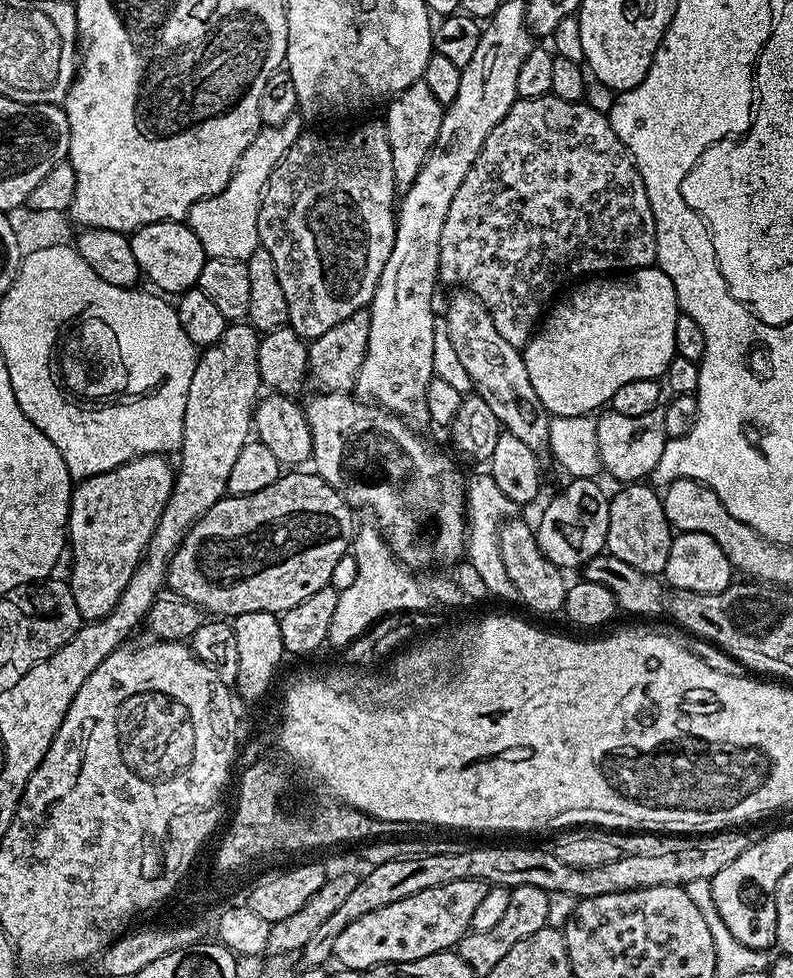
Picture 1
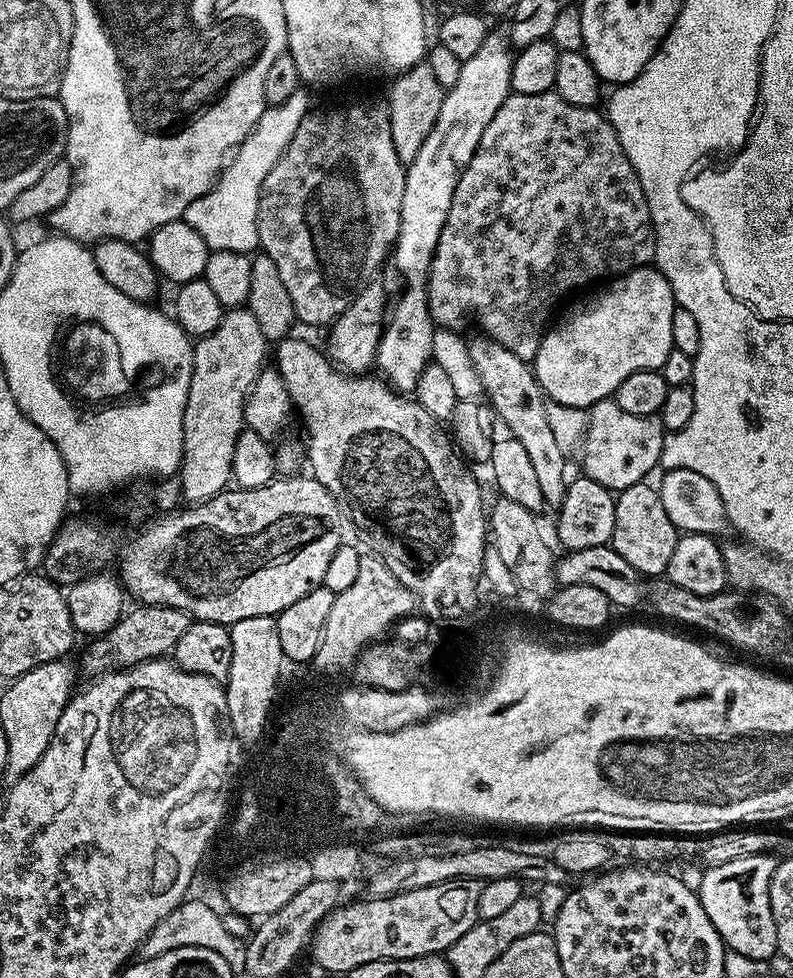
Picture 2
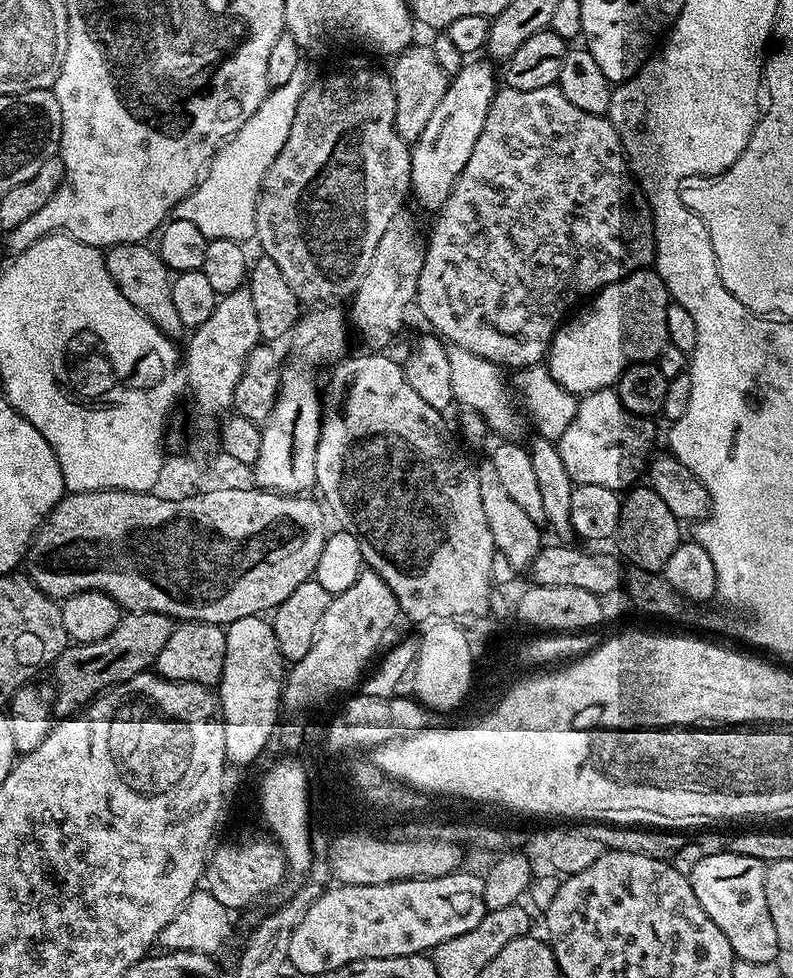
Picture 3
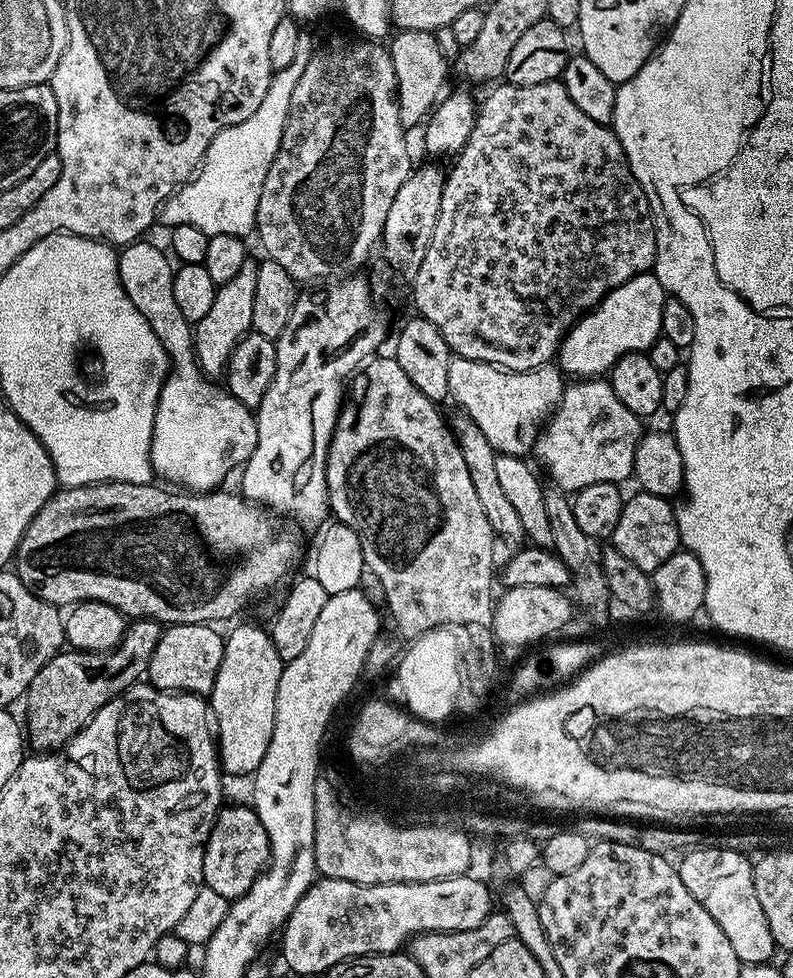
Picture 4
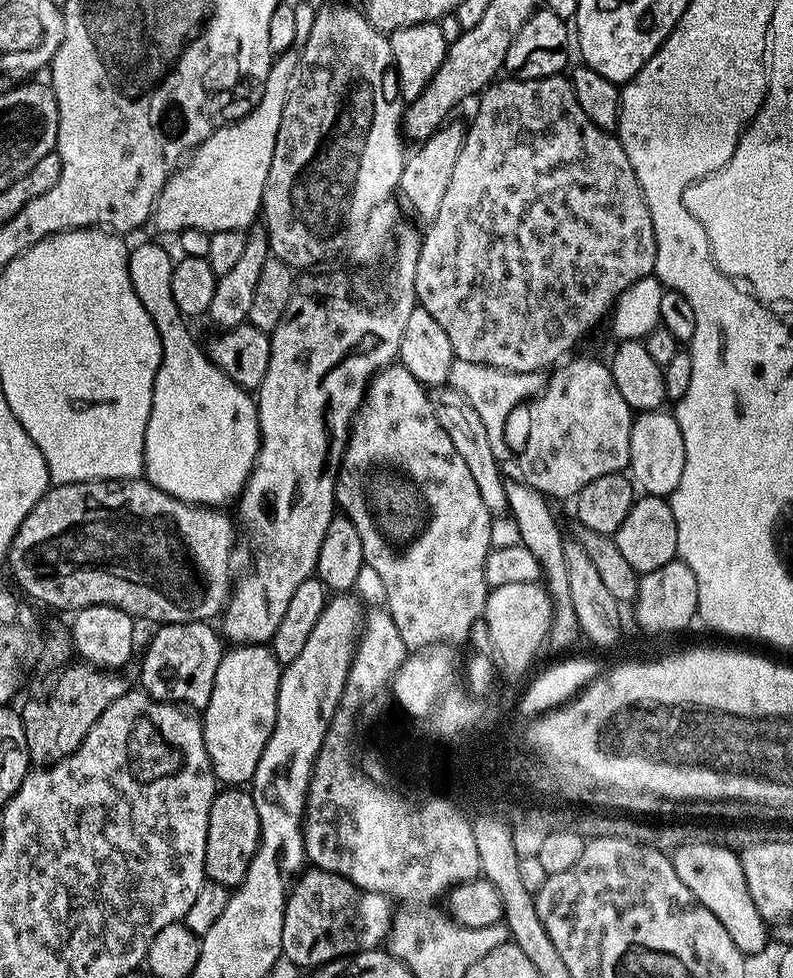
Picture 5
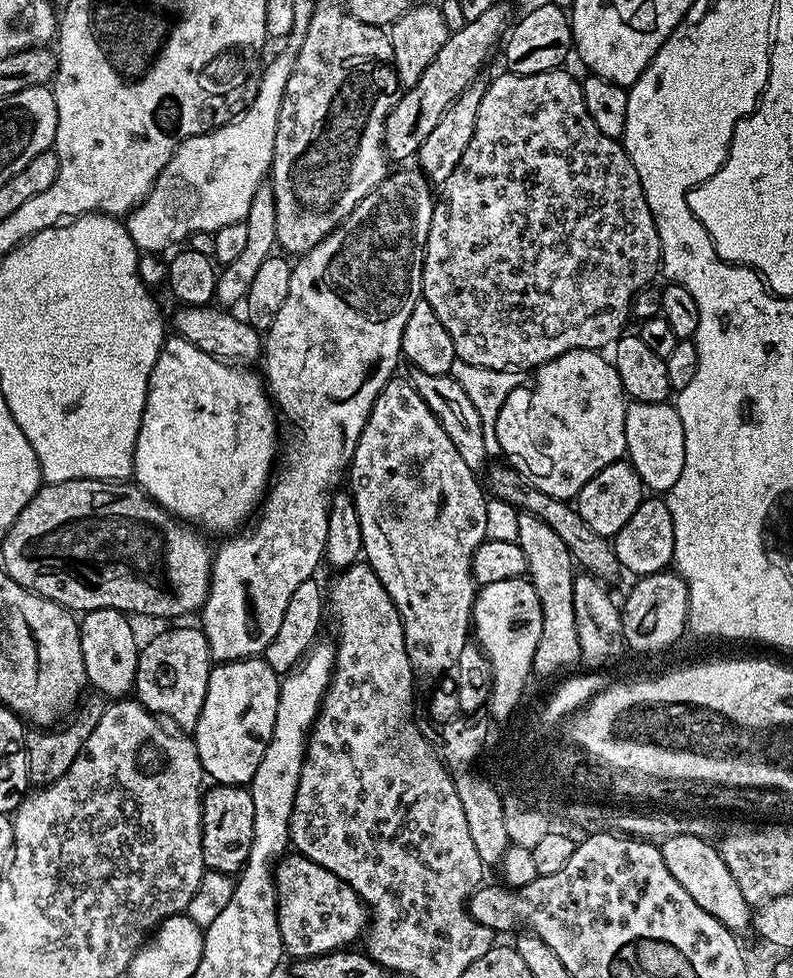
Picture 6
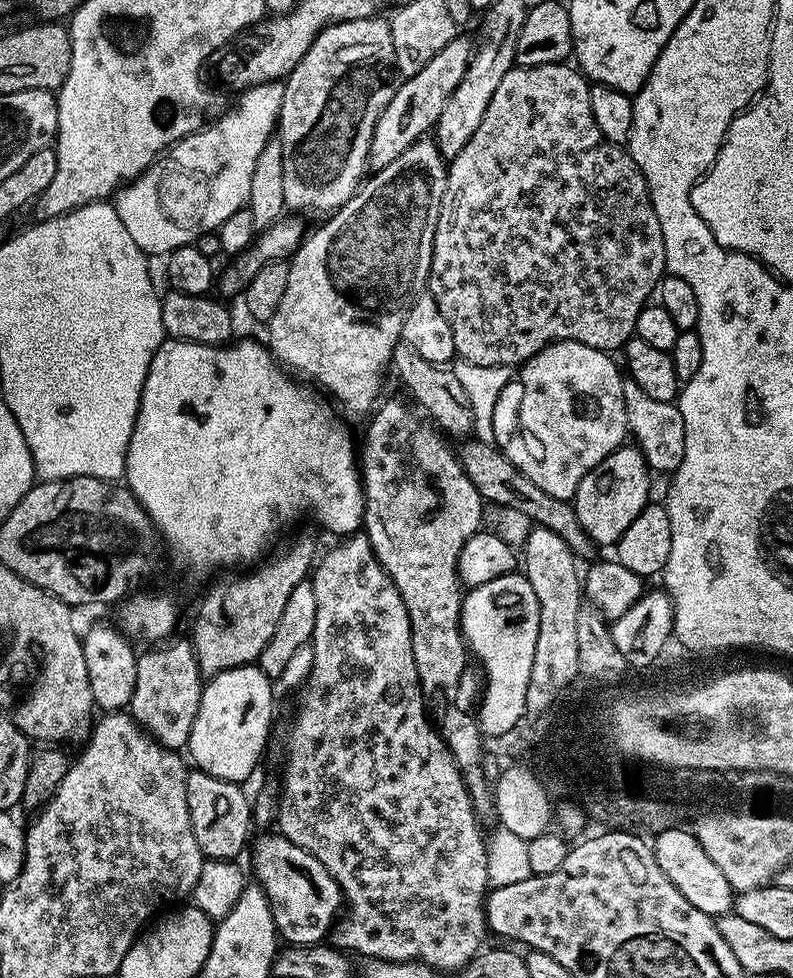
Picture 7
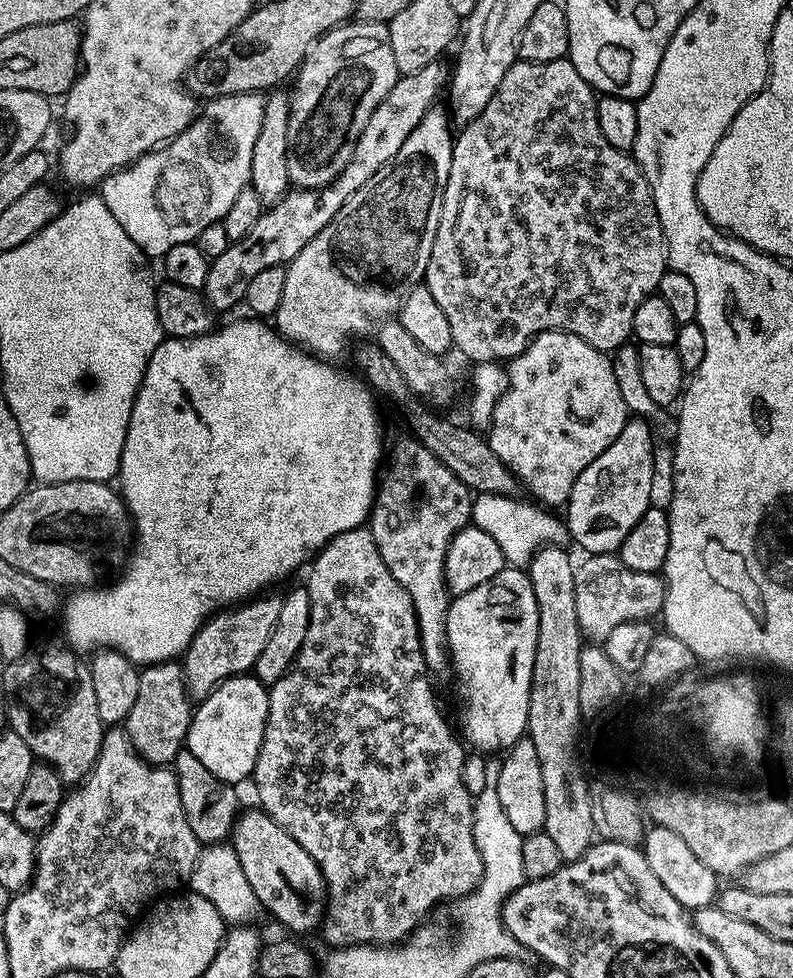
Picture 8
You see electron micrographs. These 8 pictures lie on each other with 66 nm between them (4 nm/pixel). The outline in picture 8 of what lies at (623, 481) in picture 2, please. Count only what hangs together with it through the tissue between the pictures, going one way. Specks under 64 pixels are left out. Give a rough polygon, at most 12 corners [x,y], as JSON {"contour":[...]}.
{"contour":[[543,332],[506,364],[490,450],[533,501],[630,419],[609,353]]}

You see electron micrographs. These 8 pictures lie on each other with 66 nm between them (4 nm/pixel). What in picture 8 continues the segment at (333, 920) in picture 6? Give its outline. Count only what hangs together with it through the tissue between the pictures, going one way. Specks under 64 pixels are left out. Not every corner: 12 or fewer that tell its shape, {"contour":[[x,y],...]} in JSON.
{"contour":[[267,812],[230,837],[261,907],[289,933],[317,931],[326,889]]}

